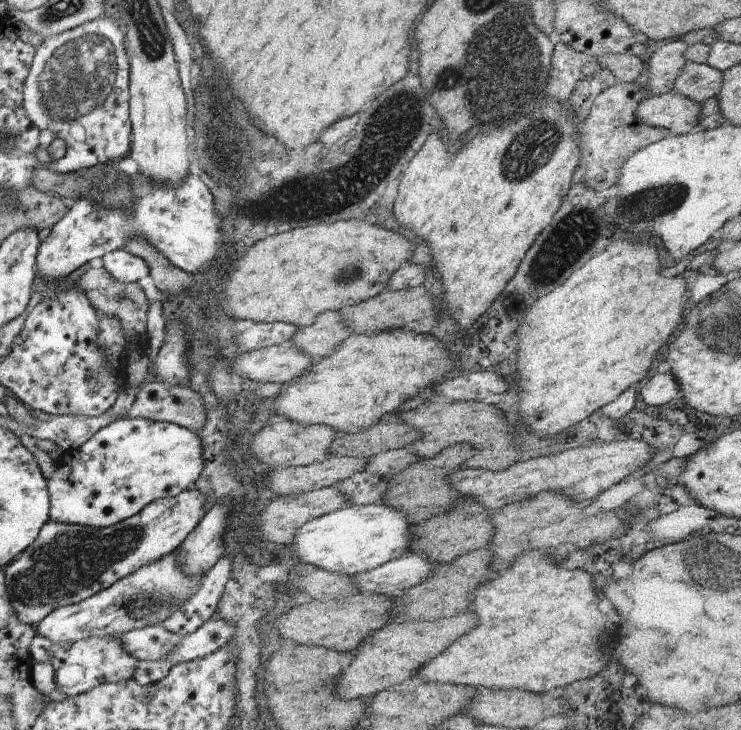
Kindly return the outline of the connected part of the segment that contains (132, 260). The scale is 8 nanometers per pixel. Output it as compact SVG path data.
M125 249L106 254L102 260L103 268L114 280L120 280L122 284L138 282L150 273L147 262Z

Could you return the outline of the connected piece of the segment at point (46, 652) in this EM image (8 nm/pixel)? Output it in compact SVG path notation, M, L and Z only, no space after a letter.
M34 636L30 643L30 656L35 663L49 662L54 668L54 682L67 697L76 697L105 683L116 683L132 679L138 666L138 660L130 656L117 636L98 638L96 636L56 644L44 638Z

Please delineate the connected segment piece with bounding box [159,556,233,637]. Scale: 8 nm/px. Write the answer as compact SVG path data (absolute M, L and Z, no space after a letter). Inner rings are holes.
M223 556L208 571L201 581L201 589L184 602L183 607L172 612L172 616L164 618L159 625L172 634L186 636L193 634L209 619L219 614L217 603L224 595L224 586L232 575L232 560Z

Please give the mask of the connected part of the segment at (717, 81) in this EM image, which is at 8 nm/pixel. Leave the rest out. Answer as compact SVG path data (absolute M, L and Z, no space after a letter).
M690 61L678 72L672 91L682 94L698 104L717 97L723 86L723 72L710 68L707 64L695 64Z

